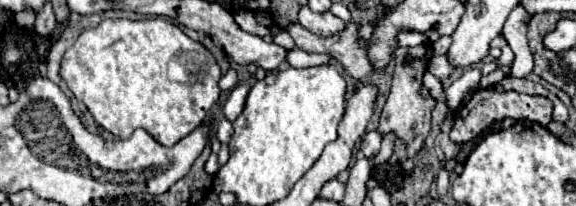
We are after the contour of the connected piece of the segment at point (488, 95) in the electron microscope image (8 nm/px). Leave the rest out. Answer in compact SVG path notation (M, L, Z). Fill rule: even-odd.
M478 88L472 94L472 100L460 112L454 114L450 140L456 144L470 142L480 132L484 132L492 122L502 122L508 116L514 120L530 120L530 122L538 122L546 126L552 120L552 104L550 100L542 96L530 96L530 94L520 94L520 92L494 92L494 88Z

